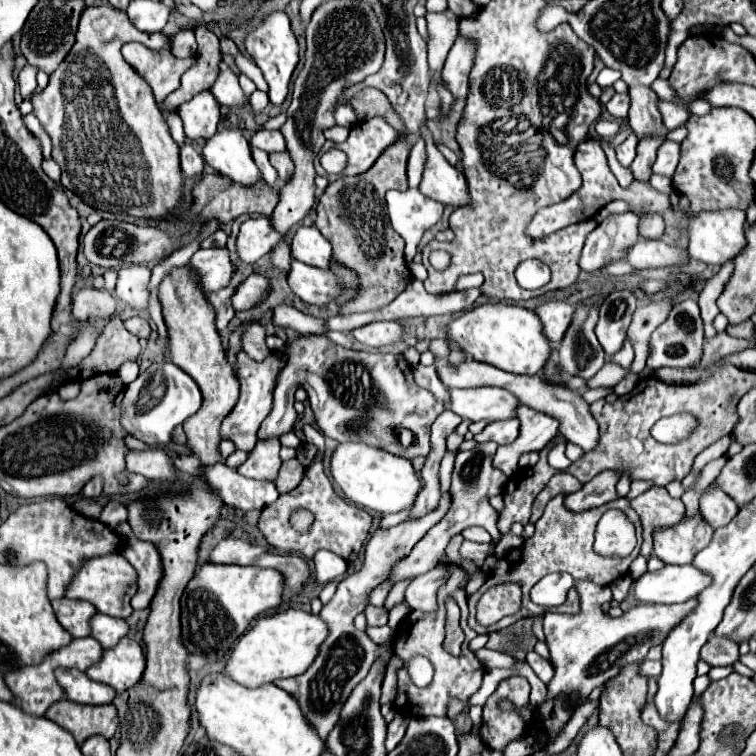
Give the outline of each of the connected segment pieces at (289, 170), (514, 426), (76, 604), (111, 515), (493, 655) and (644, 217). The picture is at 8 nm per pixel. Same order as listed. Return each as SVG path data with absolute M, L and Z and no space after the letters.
M280 152L280 154L270 154L270 162L272 162L272 166L276 168L278 176L280 176L280 178L282 178L284 182L288 182L288 180L290 180L290 176L294 174L294 162L290 160L288 152Z
M516 418L512 420L500 420L488 424L480 434L474 436L476 442L496 442L496 444L510 444L518 436L520 422Z
M54 600L52 602L58 622L74 636L74 638L86 638L90 636L90 618L96 614L96 608L90 602L82 600Z
M108 502L108 504L104 506L102 514L100 514L100 522L108 524L112 530L114 530L118 524L126 522L126 520L128 520L128 510L126 510L126 506L120 504L120 502Z
M480 648L474 652L480 660L480 664L490 670L490 668L514 668L516 660L508 654L502 654L502 652L494 652L494 650L488 650L488 648Z
M640 212L638 218L638 232L642 238L658 240L664 234L664 218L658 212Z

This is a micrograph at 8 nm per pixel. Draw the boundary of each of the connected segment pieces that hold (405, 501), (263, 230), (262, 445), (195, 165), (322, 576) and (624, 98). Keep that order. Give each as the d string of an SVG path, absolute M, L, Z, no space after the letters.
M360 442L340 444L334 450L332 476L350 502L366 510L376 510L380 514L396 514L410 508L418 496L418 490L422 488L422 482L418 480L418 474L410 460L390 456L380 448L368 448Z
M268 216L248 218L240 226L238 234L238 256L244 262L258 262L264 254L268 254L278 242L280 232L274 230L272 220Z
M264 440L258 442L256 448L250 452L248 460L238 468L240 474L254 480L268 480L272 482L278 476L278 470L282 466L280 460L280 442L278 440Z
M184 144L184 146L180 148L180 164L182 164L182 172L184 172L186 176L190 176L190 178L202 174L202 170L204 170L204 160L202 160L202 156L200 156L190 144Z
M318 550L312 562L314 562L314 574L316 574L318 584L326 584L334 578L340 578L348 570L348 564L330 550Z
M614 94L614 98L606 104L606 110L614 118L626 118L628 108L630 108L630 96L628 94Z

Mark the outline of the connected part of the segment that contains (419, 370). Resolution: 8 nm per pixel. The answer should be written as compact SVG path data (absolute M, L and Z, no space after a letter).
M416 366L414 380L420 388L426 388L428 392L432 392L436 396L436 400L448 404L448 390L444 388L444 384L440 384L440 378L436 376L434 366Z

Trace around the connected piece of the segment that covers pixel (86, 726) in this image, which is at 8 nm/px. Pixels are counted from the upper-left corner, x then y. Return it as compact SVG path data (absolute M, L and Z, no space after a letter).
M60 700L46 710L46 718L68 730L78 746L94 734L100 734L110 740L118 728L114 704L80 706L70 700Z

